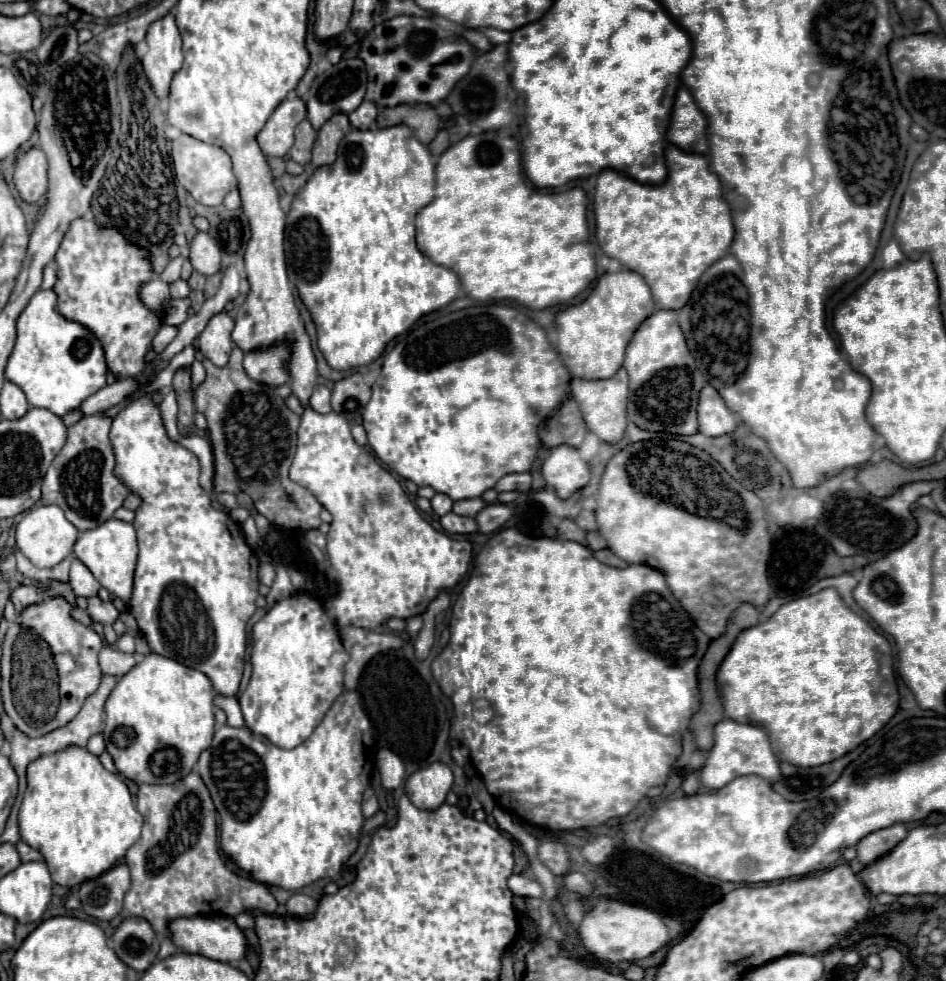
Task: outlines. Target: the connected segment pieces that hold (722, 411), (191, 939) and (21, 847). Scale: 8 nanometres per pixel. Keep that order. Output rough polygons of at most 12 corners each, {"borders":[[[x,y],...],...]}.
{"borders":[[[709,384],[699,396],[699,432],[731,434],[737,416]],[[179,918],[173,944],[189,954],[239,962],[247,938],[233,918]],[[25,842],[17,844],[23,862],[43,860],[37,850]]]}

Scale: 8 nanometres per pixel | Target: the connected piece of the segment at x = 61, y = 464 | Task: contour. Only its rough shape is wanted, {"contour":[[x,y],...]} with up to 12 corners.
{"contour":[[111,420],[73,424],[41,502],[79,530],[111,520],[129,488],[113,474]]}

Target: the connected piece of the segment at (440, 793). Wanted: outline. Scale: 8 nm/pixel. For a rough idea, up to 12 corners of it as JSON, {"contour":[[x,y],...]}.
{"contour":[[445,764],[413,772],[405,794],[423,810],[435,810],[451,790]]}

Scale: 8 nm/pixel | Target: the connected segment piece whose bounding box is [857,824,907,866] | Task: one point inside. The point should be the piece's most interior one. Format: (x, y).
(875, 845)

